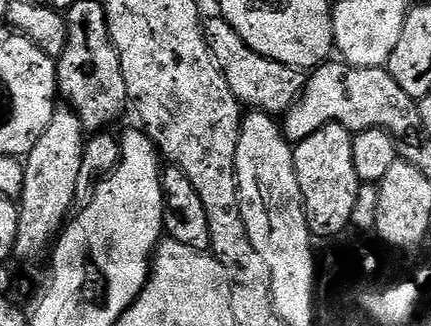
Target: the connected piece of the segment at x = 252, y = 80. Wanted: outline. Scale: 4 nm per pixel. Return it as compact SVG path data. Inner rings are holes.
M222 16L214 17L203 22L203 38L207 41L209 52L215 57L233 96L237 96L244 107L251 106L247 108L252 111L272 116L286 115L305 89L304 75L291 66L277 64L277 60L269 60L253 52L253 48L249 48L245 40L241 40L241 36L233 32L233 28Z

